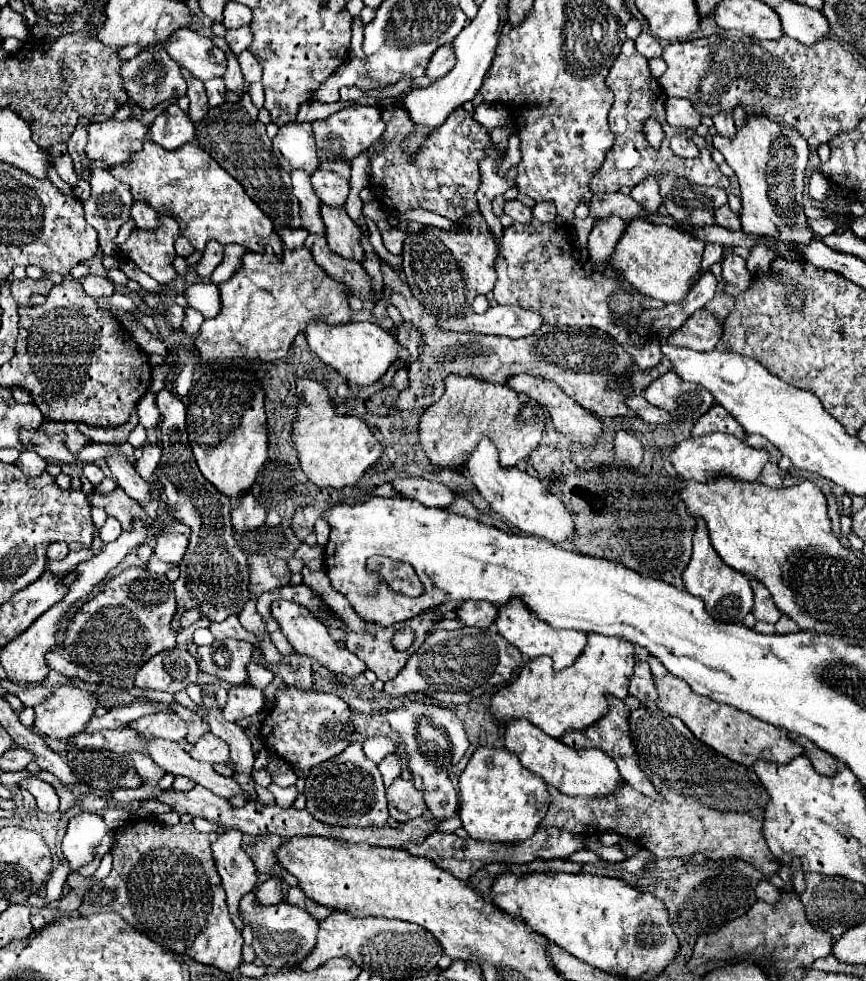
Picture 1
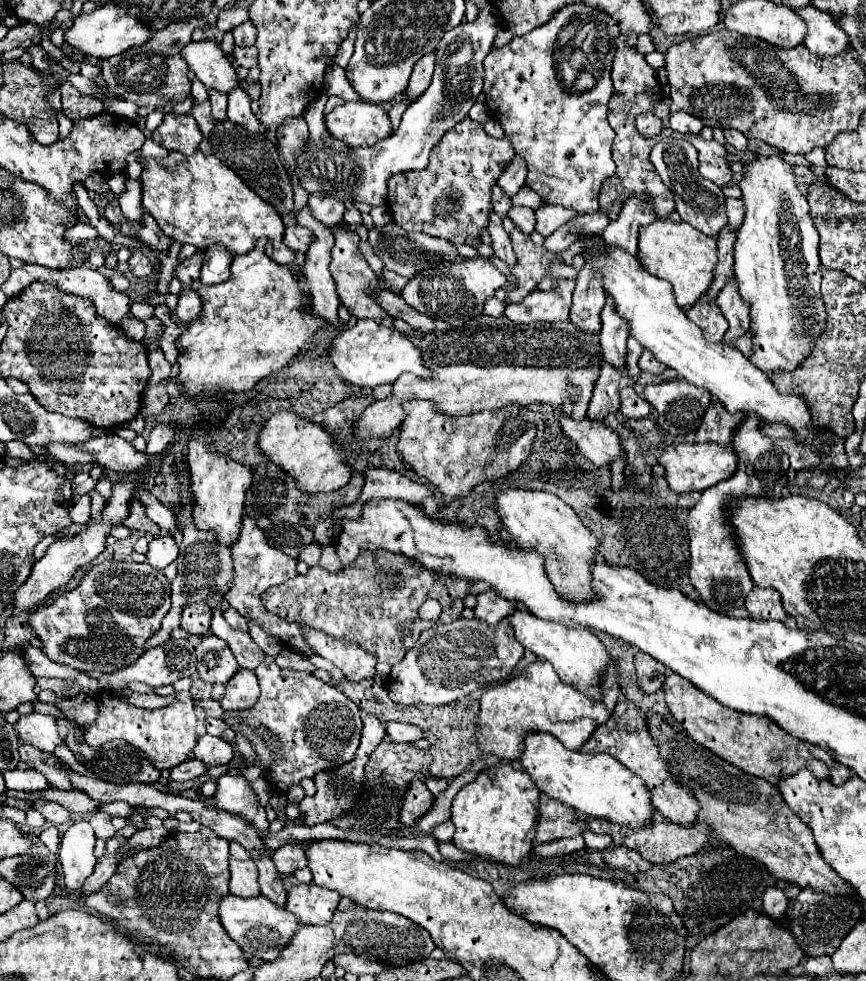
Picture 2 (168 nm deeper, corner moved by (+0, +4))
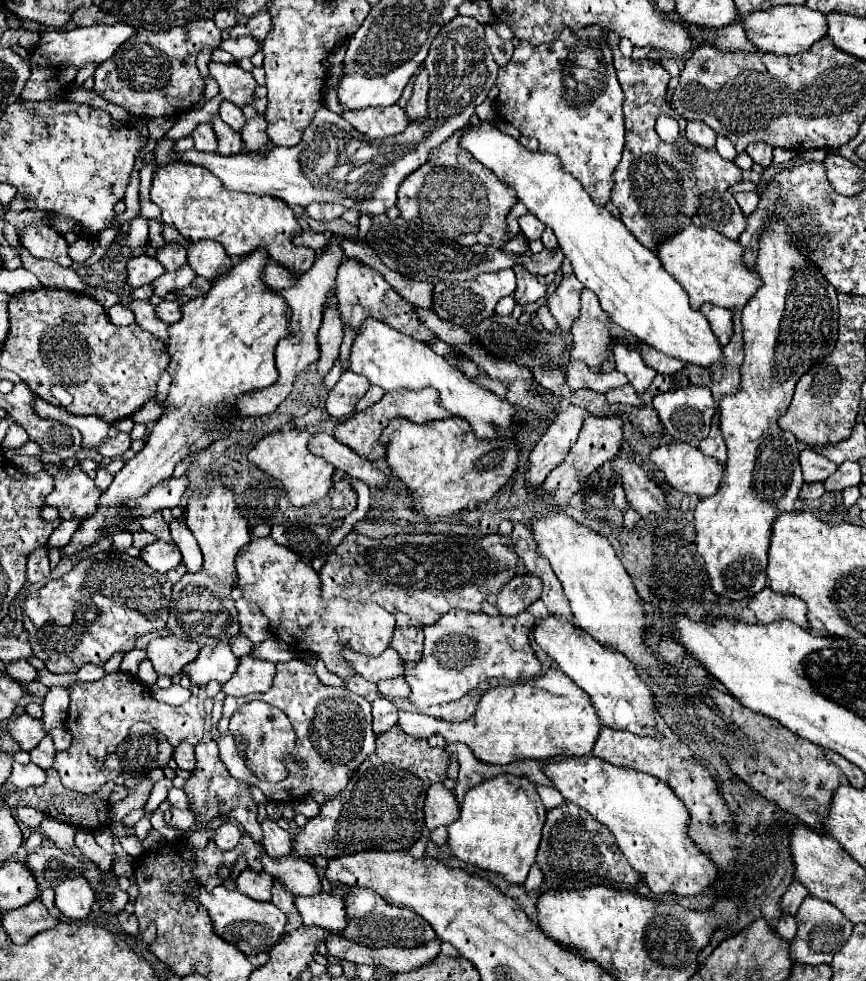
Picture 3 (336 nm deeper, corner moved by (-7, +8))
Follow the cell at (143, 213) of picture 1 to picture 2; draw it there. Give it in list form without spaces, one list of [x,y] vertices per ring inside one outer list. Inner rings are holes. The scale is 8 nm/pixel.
[[[145,212],[143,214],[143,220],[141,220],[141,226],[137,230],[137,238],[141,242],[145,242],[147,246],[151,246],[153,250],[167,250],[171,246],[171,240],[165,236],[165,232],[157,226],[155,218]]]

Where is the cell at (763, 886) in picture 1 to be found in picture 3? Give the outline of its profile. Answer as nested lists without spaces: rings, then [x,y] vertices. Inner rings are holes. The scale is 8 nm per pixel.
[[[782,914],[782,918],[778,920],[778,928],[776,928],[778,936],[784,938],[786,942],[792,942],[796,936],[796,920],[790,914]]]

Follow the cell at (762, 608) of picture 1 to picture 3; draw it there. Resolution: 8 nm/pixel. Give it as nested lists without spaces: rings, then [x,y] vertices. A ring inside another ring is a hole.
[[[770,588],[760,590],[750,598],[748,608],[756,614],[760,624],[770,624],[776,620],[790,620],[802,628],[808,628],[808,608],[800,598],[778,594]]]

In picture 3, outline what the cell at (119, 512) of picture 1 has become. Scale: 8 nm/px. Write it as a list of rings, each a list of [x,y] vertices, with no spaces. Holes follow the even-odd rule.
[[[156,512],[154,516],[148,516],[148,518],[140,518],[140,524],[146,532],[152,532],[156,538],[160,540],[166,540],[166,542],[172,542],[172,536],[170,536],[170,528],[168,524],[164,522],[162,514]]]

